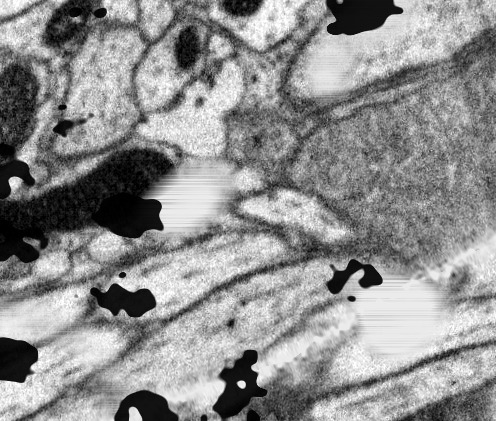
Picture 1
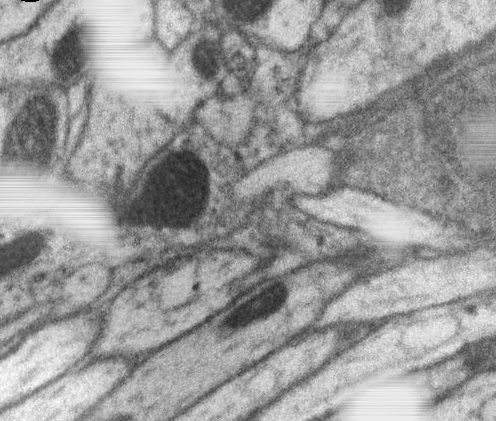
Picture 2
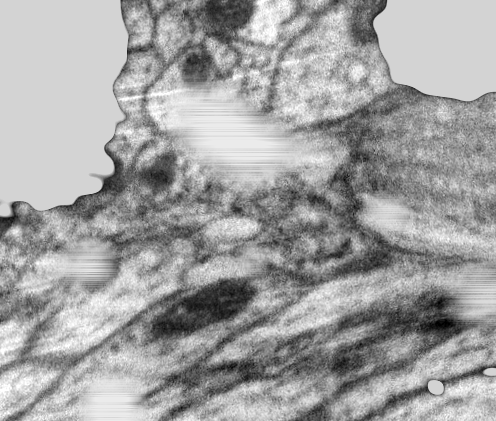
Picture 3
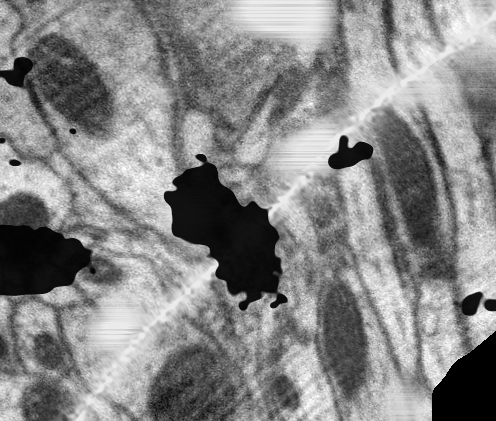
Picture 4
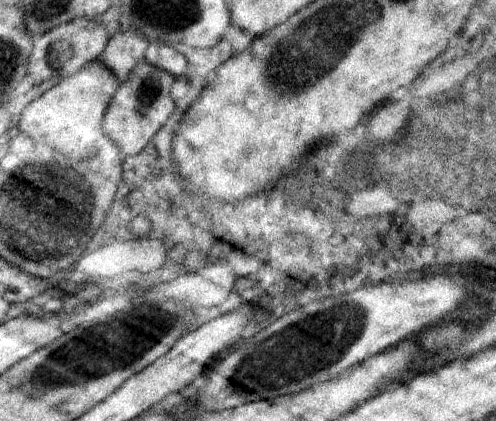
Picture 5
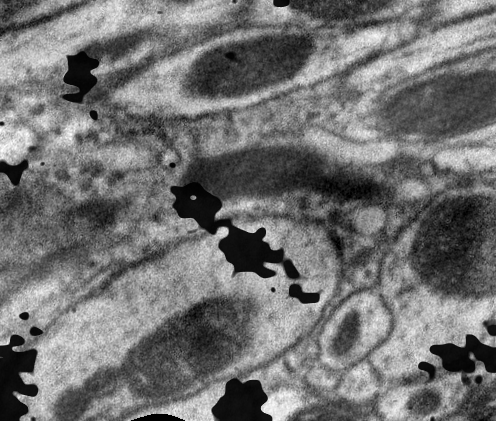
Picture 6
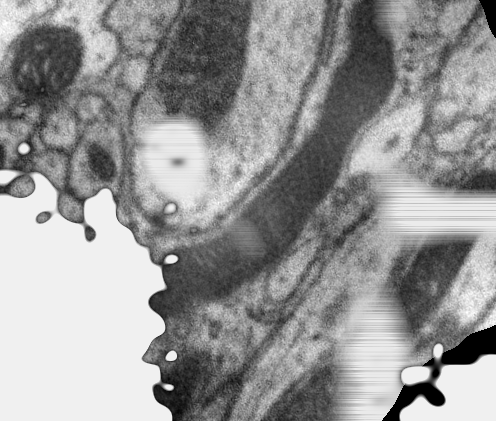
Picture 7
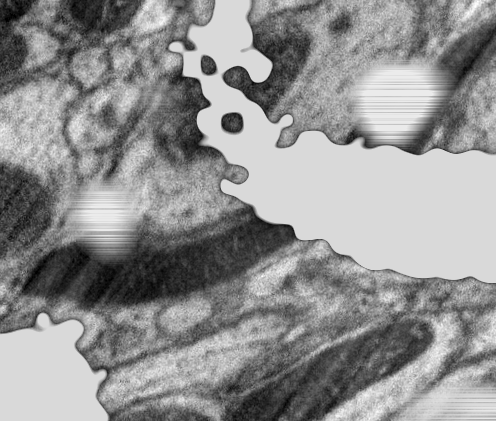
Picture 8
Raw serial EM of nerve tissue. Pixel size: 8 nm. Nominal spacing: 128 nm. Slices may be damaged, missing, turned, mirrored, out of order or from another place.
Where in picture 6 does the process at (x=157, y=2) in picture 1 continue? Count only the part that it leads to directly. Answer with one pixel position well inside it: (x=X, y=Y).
(x=358, y=384)

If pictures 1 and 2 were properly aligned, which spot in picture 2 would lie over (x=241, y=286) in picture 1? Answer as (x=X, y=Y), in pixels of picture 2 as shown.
(x=287, y=280)

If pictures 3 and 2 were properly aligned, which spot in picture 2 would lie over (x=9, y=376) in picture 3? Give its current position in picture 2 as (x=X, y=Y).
(x=20, y=408)

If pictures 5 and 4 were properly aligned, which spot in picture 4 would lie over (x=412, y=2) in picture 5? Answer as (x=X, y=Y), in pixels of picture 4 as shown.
(x=57, y=6)

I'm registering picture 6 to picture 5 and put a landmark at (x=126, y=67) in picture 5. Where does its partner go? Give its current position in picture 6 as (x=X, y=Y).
(x=347, y=379)

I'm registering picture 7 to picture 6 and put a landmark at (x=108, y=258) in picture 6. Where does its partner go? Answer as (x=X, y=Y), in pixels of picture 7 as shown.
(x=336, y=52)

